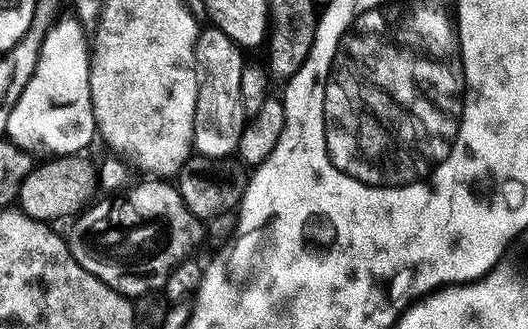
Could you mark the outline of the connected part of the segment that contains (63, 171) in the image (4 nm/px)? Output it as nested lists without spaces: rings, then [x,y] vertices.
[[[85,154],[60,155],[49,161],[42,161],[28,173],[18,190],[17,206],[25,215],[43,221],[66,219],[74,215],[100,187],[100,171],[86,160]]]

